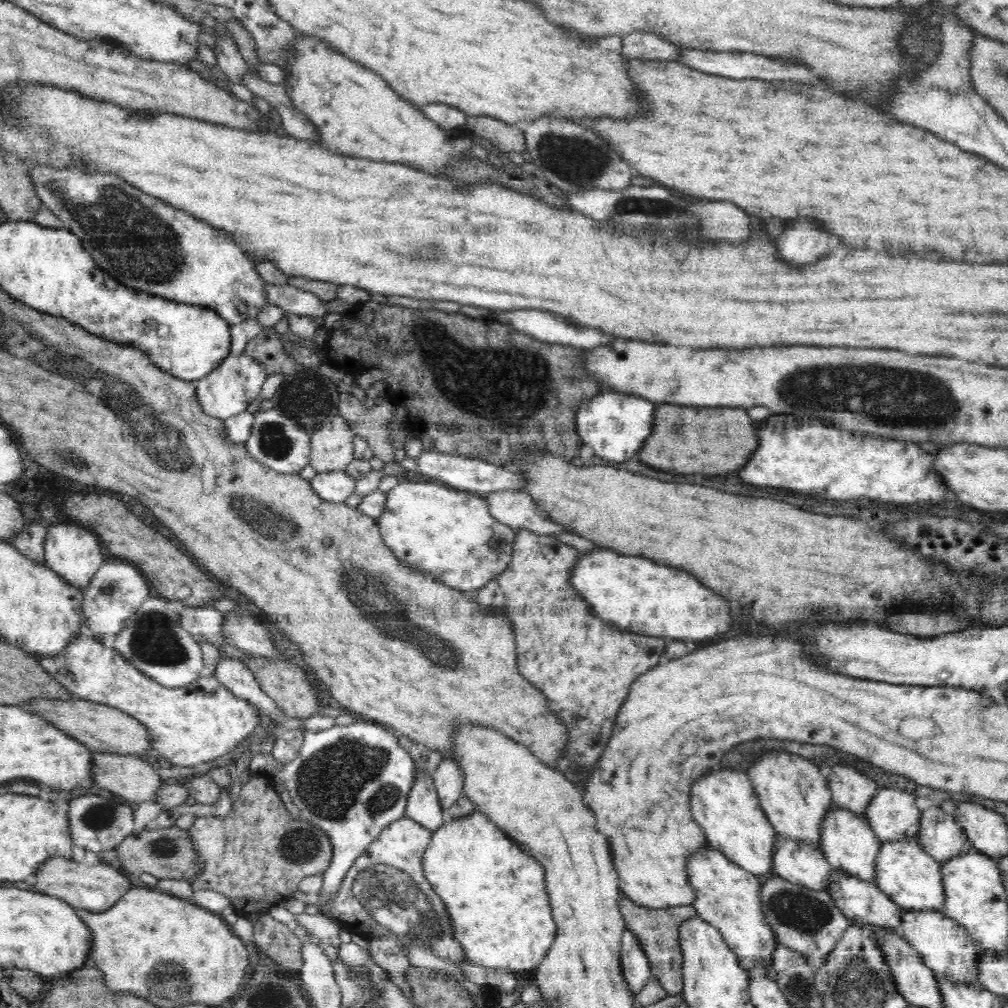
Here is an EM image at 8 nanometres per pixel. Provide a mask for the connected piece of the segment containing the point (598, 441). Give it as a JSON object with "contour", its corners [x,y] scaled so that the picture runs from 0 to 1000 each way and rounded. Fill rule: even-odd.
{"contour":[[[596,387],[587,397],[579,397],[574,401],[570,418],[574,435],[589,445],[591,452],[609,458],[625,458],[625,454],[631,452],[647,429],[647,413],[647,399],[619,389],[613,391],[609,387]]]}

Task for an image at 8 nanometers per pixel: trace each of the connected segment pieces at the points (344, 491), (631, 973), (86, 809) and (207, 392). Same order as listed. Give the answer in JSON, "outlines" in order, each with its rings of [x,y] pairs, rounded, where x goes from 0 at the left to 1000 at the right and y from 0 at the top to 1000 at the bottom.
{"outlines":[[[[333,466],[313,469],[307,477],[310,486],[319,496],[341,499],[345,492],[352,489],[354,476],[351,476],[343,467]]],[[[623,923],[616,931],[616,956],[624,981],[629,985],[635,984],[647,970],[643,949],[634,933]]],[[[102,786],[99,788],[103,788],[103,790],[93,790],[93,788],[87,790],[87,787],[84,790],[77,790],[75,794],[68,796],[68,802],[65,803],[65,806],[72,839],[104,846],[105,843],[115,842],[123,831],[133,826],[134,807],[131,799],[110,789],[107,792]]],[[[243,350],[227,351],[216,365],[193,378],[195,397],[202,411],[220,417],[245,408],[250,399],[259,396],[260,381],[265,375],[260,361]]]]}

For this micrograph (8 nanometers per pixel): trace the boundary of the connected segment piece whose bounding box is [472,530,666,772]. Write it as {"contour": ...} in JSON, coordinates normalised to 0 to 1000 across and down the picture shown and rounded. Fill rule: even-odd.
{"contour":[[[516,526],[511,532],[508,551],[503,564],[469,587],[469,594],[481,603],[481,607],[488,607],[494,611],[498,611],[498,607],[502,609],[512,629],[516,669],[540,690],[544,690],[542,694],[548,706],[569,706],[554,710],[563,722],[565,738],[562,742],[562,752],[565,754],[566,759],[573,760],[571,765],[576,766],[575,762],[579,765],[589,762],[591,754],[603,738],[607,718],[611,716],[613,702],[622,693],[625,680],[635,670],[658,656],[661,634],[619,627],[610,621],[607,623],[605,617],[599,617],[596,613],[591,613],[591,610],[585,609],[583,598],[566,580],[564,574],[570,558],[577,550],[573,550],[570,544],[557,539],[552,533]]]}

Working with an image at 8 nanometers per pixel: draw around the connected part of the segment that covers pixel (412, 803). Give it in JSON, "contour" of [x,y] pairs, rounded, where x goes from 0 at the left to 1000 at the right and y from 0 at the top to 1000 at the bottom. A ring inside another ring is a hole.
{"contour":[[[419,764],[413,768],[413,776],[409,778],[404,798],[403,810],[429,825],[442,816],[442,807],[437,801],[430,771]]]}

